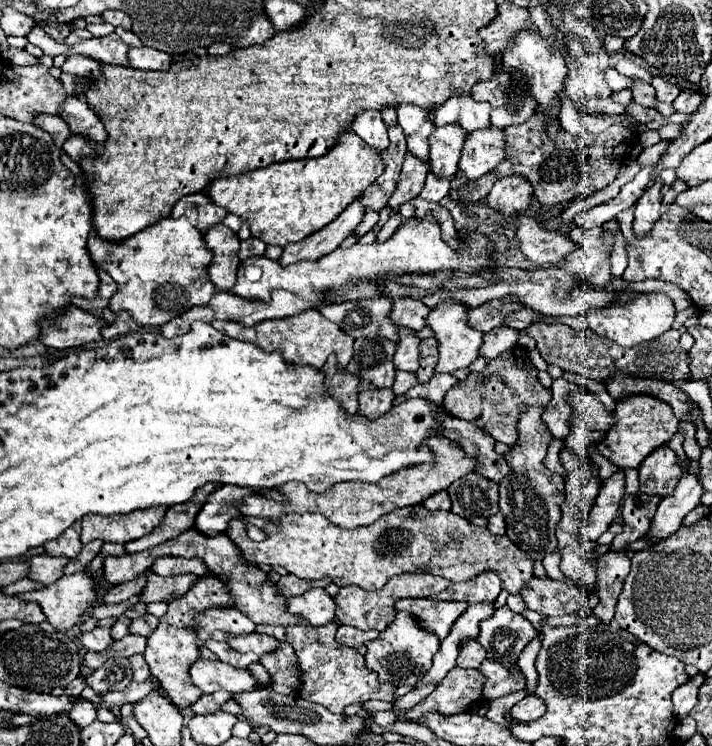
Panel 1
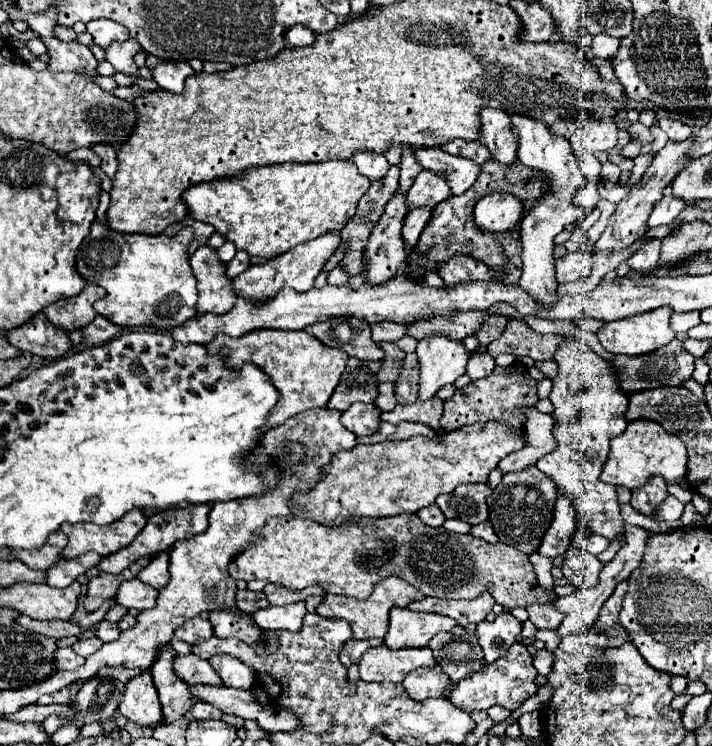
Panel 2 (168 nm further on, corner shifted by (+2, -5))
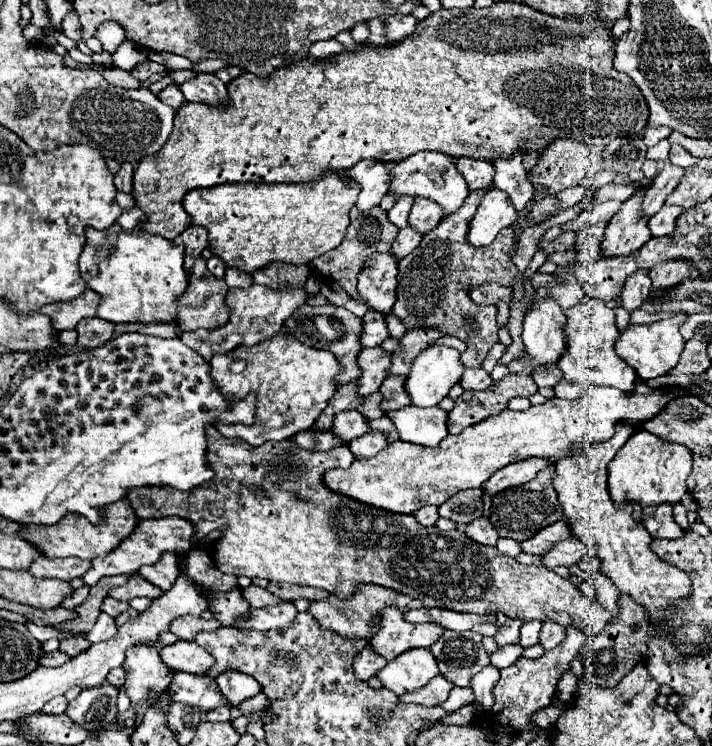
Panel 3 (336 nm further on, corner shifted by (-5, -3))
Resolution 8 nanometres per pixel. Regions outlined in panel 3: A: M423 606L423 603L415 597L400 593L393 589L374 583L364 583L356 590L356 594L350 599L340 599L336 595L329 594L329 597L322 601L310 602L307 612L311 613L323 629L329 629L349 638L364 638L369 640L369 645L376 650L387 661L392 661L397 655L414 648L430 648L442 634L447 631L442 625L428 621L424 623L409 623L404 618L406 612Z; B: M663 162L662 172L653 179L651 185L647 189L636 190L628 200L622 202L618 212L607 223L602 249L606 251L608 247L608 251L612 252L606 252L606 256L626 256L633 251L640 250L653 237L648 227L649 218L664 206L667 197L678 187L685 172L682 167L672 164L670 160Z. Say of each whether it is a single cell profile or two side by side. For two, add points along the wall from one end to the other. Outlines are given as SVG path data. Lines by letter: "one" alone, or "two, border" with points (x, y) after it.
A: two, border (405, 613), (392, 605), (385, 608), (380, 613), (378, 628), (368, 639)
B: two, border (647, 189), (642, 199), (642, 212), (648, 218)

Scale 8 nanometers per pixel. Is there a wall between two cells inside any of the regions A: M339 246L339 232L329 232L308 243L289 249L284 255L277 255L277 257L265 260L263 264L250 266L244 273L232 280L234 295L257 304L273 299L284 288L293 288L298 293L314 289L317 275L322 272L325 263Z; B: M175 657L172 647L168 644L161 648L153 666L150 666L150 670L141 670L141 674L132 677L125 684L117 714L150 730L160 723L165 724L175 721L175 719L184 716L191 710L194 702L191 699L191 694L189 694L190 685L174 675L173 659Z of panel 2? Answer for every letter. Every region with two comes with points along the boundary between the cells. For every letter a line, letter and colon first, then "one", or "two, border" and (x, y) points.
A: one
B: two, border (150, 669), (153, 675), (153, 684), (161, 705), (161, 722)

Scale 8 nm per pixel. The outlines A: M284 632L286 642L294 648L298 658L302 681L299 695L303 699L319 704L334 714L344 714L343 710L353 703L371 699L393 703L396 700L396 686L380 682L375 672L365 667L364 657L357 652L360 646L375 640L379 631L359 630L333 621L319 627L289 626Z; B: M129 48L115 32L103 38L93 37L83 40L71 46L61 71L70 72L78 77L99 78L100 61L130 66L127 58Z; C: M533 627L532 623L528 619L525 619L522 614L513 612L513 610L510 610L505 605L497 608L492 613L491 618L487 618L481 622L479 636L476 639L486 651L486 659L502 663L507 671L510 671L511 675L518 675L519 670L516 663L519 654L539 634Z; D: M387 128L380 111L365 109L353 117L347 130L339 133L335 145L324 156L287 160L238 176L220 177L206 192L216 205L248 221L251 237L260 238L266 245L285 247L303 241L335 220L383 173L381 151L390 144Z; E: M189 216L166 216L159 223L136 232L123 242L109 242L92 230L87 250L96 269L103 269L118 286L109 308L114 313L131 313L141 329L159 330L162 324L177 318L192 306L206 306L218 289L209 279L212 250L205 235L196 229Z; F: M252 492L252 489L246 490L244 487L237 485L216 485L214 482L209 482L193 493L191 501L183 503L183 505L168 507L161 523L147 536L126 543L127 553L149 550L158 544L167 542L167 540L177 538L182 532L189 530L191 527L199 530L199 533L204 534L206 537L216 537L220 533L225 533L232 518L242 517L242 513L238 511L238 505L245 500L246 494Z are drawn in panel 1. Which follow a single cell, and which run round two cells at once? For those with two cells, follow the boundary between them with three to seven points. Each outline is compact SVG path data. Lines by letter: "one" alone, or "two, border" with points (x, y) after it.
A: two, border (338, 623), (334, 639), (356, 649)
B: two, border (68, 57), (81, 54), (99, 61)
C: one
D: two, border (348, 129), (354, 131), (366, 143), (380, 152)
E: one
F: two, border (218, 485), (206, 498), (198, 511), (194, 526)

